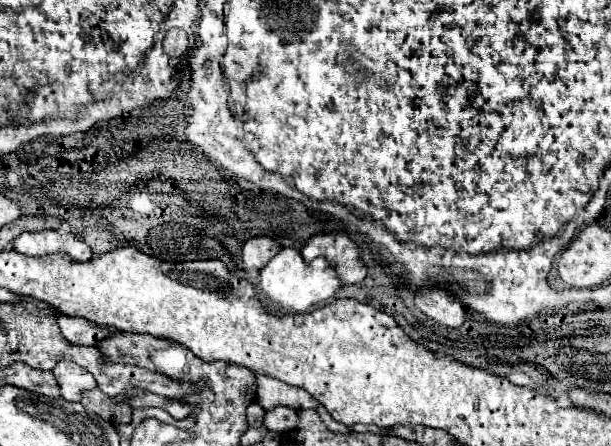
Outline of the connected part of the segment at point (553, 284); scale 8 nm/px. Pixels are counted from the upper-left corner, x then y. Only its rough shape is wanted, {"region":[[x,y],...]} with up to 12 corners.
{"region":[[562,247],[555,254],[547,283],[551,289],[561,292],[570,289],[579,289],[567,285],[557,269],[559,255],[567,249]]}

